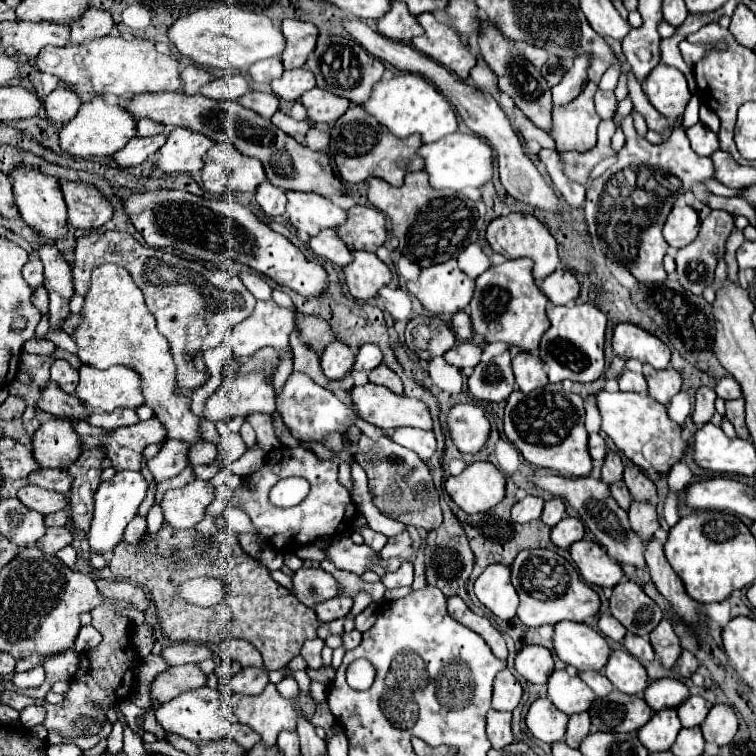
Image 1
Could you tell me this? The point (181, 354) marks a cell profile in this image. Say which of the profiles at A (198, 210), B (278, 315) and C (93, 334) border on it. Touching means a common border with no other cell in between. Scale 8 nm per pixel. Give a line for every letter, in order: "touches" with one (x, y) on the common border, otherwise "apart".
A: touches (154, 247)
B: touches (242, 320)
C: touches (146, 306)

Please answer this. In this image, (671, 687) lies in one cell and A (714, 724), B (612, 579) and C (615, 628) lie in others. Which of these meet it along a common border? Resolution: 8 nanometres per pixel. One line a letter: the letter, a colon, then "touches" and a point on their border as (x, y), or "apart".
A: apart
B: apart
C: apart

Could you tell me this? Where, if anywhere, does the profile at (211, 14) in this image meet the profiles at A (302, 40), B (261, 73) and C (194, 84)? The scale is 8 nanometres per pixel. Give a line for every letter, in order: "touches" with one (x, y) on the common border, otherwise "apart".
A: touches (285, 40)
B: touches (253, 62)
C: touches (202, 66)

